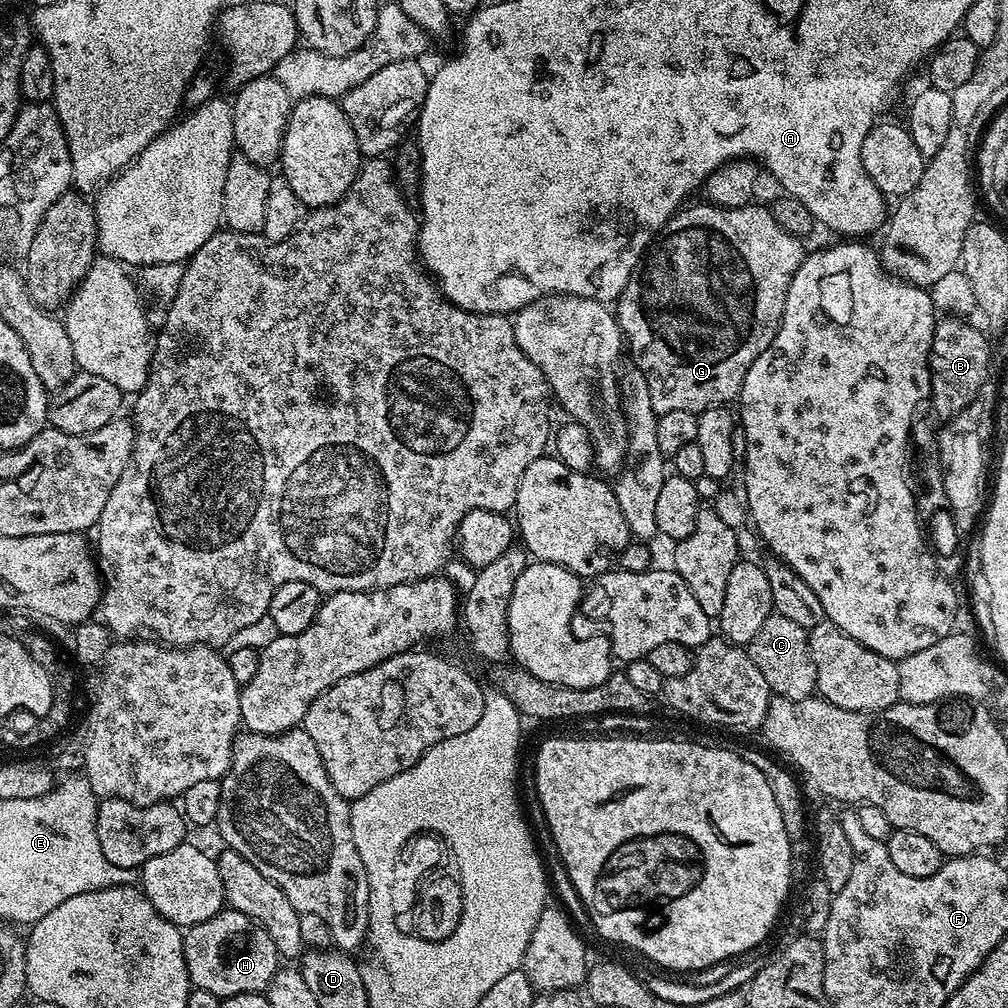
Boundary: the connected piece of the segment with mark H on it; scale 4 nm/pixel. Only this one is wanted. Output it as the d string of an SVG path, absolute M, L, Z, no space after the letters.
M230 907L184 932L184 957L193 985L221 998L243 992L263 993L278 971L276 943L270 934L246 914Z

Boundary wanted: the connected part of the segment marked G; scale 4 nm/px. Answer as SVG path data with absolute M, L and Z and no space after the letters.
M699 202L691 208L685 207L676 213L663 232L656 237L648 246L648 251L640 257L640 263L637 264L632 272L632 277L626 282L622 290L620 299L615 305L614 312L618 317L618 323L623 336L632 347L632 356L635 367L639 368L641 374L646 378L646 386L650 390L650 402L652 409L657 416L670 414L670 410L690 410L697 414L705 412L708 408L719 408L728 406L739 397L742 390L742 382L754 366L754 358L774 342L776 332L780 328L780 319L784 317L784 303L790 290L790 282L794 278L796 271L802 266L806 249L805 241L801 237L790 234L778 226L778 222L772 216L767 207L759 208L756 202L753 202L742 208L718 208L714 204Z

